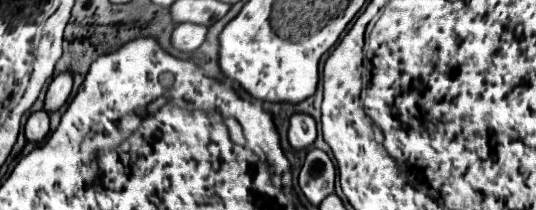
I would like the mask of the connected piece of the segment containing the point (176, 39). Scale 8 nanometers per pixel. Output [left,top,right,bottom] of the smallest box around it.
[172,24,208,52]

